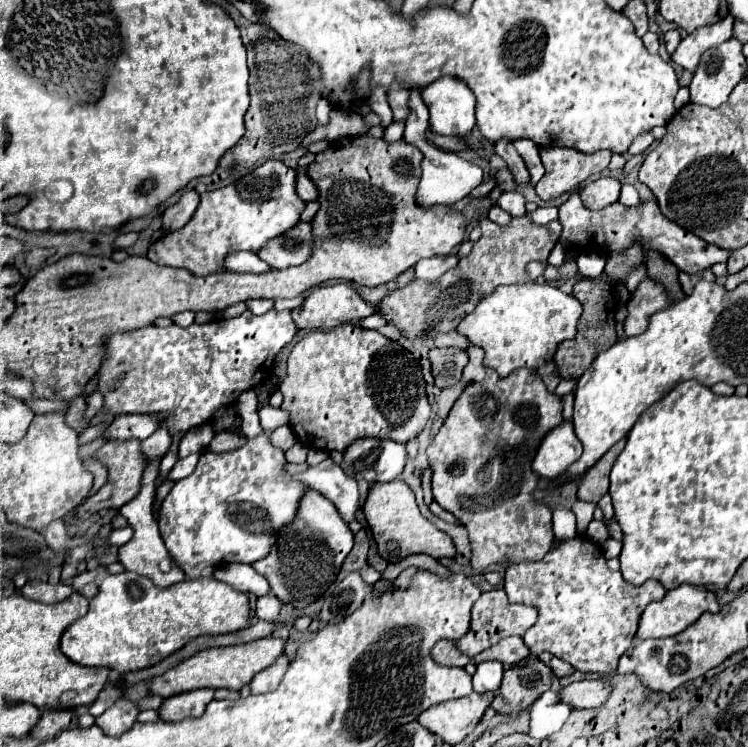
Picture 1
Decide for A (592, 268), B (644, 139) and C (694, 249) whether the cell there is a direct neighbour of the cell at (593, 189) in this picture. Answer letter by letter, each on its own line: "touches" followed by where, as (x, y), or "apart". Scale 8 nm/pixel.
A: apart
B: apart
C: touches (589, 208)

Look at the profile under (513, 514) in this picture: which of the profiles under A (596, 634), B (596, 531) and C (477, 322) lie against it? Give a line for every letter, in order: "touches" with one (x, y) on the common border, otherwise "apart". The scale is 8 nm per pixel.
A: touches (537, 560)
B: apart
C: touches (511, 372)

